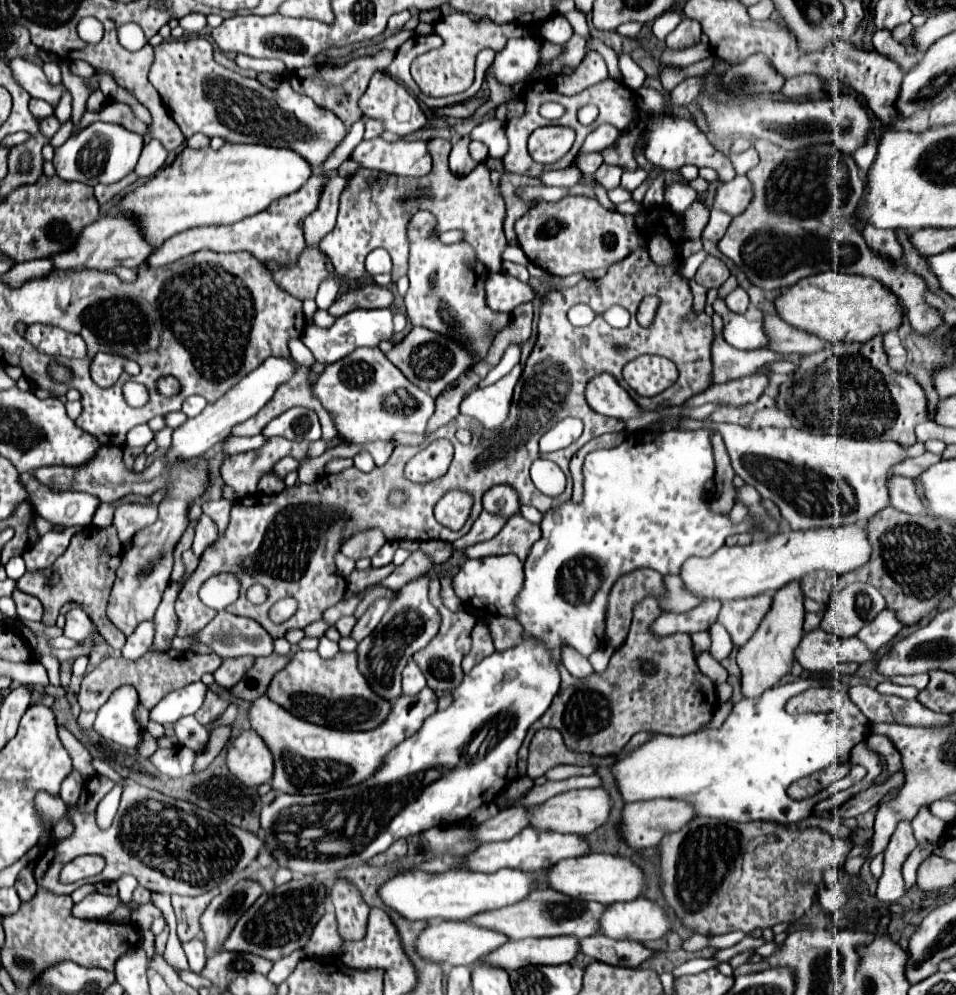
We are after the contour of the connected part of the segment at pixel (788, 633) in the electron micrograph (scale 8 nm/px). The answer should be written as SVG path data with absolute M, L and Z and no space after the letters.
M788 583L780 591L776 591L772 609L760 623L758 631L752 635L752 639L738 651L738 667L742 671L742 697L756 699L762 695L762 691L768 691L780 683L782 677L786 677L792 671L794 663L794 651L804 637L802 625L804 625L804 605L802 605L802 591L798 583Z

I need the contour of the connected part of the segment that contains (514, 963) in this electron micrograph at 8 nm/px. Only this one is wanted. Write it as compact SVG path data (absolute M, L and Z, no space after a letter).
M554 937L554 939L510 939L484 957L486 963L502 967L506 971L520 969L524 965L562 965L570 963L578 955L576 937Z

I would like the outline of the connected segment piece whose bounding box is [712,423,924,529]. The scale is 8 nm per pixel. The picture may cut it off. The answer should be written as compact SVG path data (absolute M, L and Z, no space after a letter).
M718 423L712 427L716 427L718 433L722 435L736 475L740 475L746 485L752 485L762 499L772 499L792 529L866 523L878 511L888 507L888 479L892 477L890 469L894 467L894 463L924 453L922 443L914 443L906 447L896 441L868 441L868 439L850 439L840 435L812 435L808 431L794 427L750 429L730 423Z

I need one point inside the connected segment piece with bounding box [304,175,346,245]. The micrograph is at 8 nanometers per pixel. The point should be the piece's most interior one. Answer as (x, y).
(322, 221)

